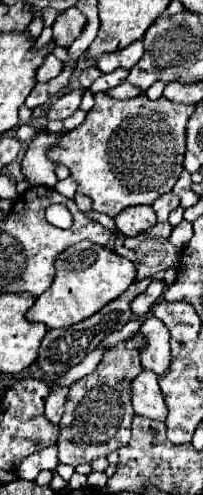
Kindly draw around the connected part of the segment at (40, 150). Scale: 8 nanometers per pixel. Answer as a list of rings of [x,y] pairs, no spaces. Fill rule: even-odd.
[[[38,133],[22,161],[22,173],[30,185],[46,185],[54,187],[56,185],[56,175],[54,169],[56,165],[46,157],[46,149],[56,143],[56,135],[50,133]]]

